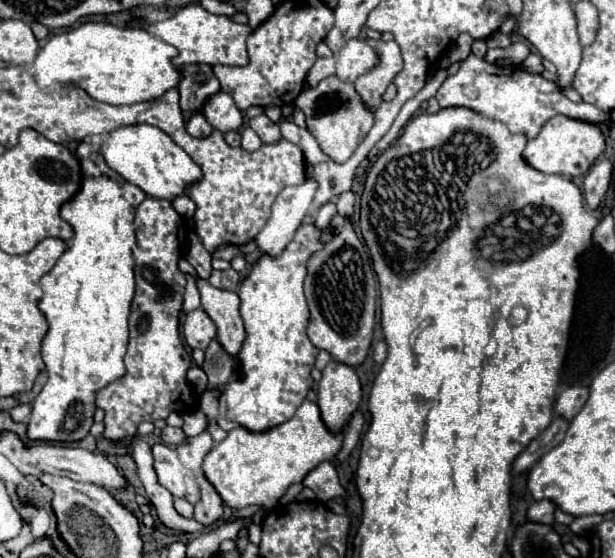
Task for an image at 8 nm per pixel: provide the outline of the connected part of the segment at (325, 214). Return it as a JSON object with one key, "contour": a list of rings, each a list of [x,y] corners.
{"contour":[[[329,201],[329,203],[325,203],[319,211],[317,211],[317,217],[315,217],[315,223],[317,223],[317,227],[325,227],[325,225],[329,225],[329,221],[331,221],[331,217],[337,213],[337,207],[335,207],[335,203],[333,201]]]}

